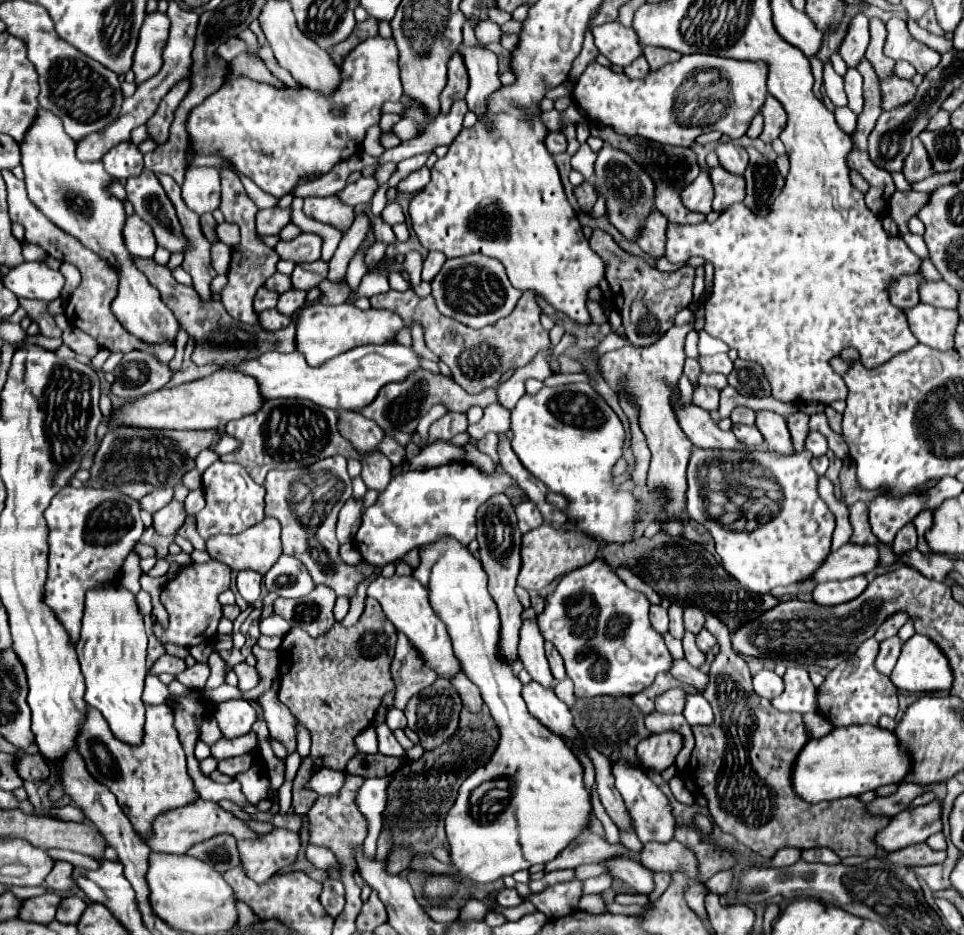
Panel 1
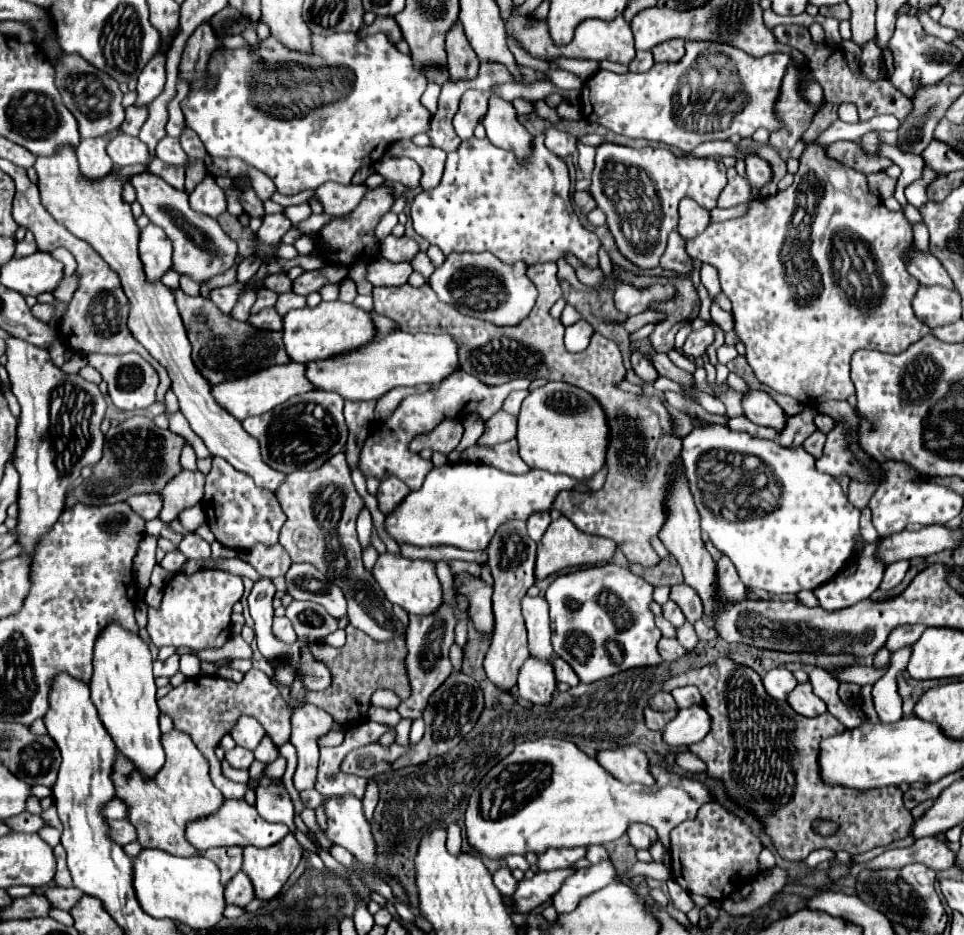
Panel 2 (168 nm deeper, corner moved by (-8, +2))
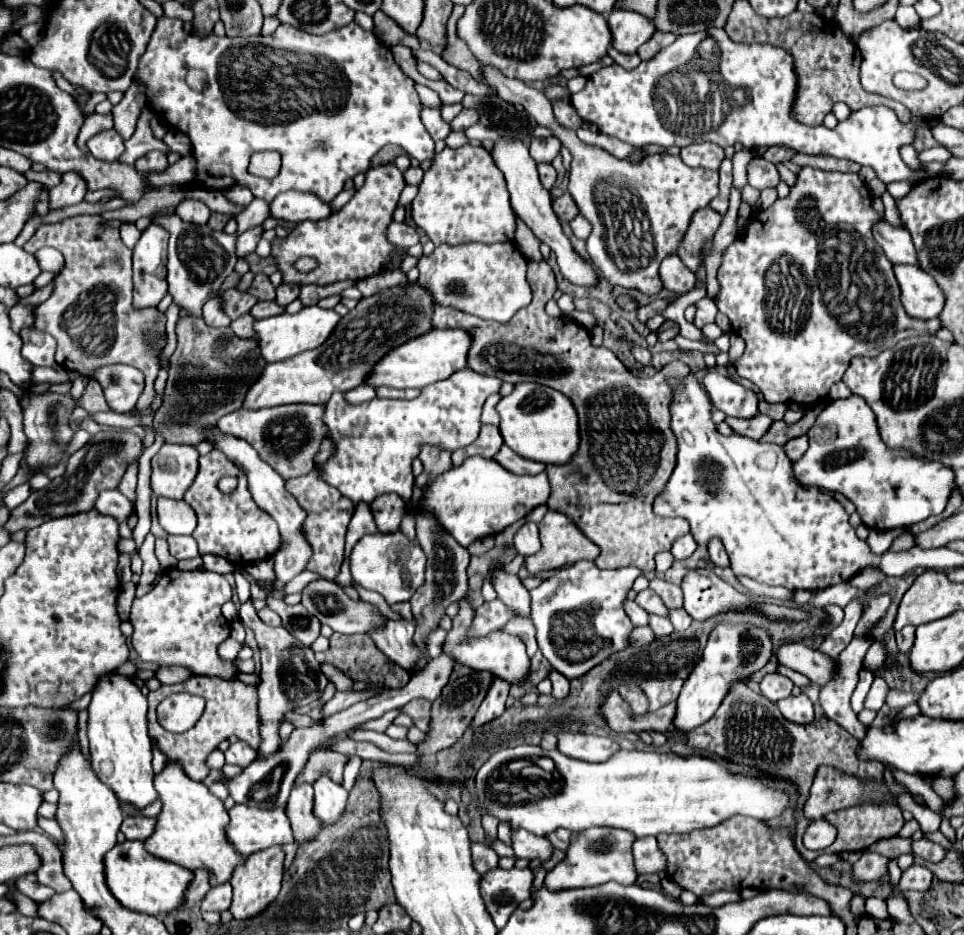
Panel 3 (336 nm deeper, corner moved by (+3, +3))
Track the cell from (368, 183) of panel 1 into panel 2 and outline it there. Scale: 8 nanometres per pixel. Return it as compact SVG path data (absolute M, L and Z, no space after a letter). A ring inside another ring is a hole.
M325 183L315 189L315 197L325 205L327 215L349 215L363 195L367 193L365 185L339 185L339 183Z

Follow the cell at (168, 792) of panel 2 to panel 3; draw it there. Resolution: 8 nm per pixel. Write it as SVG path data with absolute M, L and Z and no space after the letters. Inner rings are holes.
M166 762L164 770L154 778L154 786L164 806L158 816L158 828L154 830L154 836L144 842L146 850L152 856L174 862L188 870L206 868L210 874L210 886L228 882L234 868L244 864L244 856L226 838L226 824L230 818L222 800L212 796L202 782L190 780L182 772L180 764L174 762Z

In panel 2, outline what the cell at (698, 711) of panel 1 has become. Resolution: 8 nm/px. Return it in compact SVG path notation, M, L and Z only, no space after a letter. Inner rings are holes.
M693 685L673 689L671 695L675 697L675 701L677 701L677 705L679 705L681 709L683 709L683 707L691 707L691 705L703 705L703 697L701 697L699 689L693 687Z

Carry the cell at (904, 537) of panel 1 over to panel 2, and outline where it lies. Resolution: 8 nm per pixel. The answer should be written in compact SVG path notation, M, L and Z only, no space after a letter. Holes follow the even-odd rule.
M899 561L899 563L893 563L893 565L889 565L887 569L885 569L885 577L883 577L883 581L881 581L881 589L893 589L895 585L899 585L901 583L901 579L905 577L905 573L907 573L907 569L909 569L909 565L911 565L911 561Z

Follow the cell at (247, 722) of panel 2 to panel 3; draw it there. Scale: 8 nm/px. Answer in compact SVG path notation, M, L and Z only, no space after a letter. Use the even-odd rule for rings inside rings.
M242 740L230 744L230 748L224 754L226 754L226 764L236 764L240 768L246 768L258 758L258 752L248 748L248 744L242 744Z

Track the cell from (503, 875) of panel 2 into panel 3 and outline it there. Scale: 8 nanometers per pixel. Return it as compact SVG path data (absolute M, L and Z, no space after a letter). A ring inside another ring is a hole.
M472 842L472 864L480 874L486 874L490 868L498 866L496 852L484 842Z

